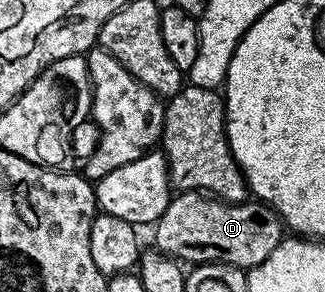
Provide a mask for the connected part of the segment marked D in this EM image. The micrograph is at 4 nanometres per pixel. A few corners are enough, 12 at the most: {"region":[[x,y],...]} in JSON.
{"region":[[181,191],[154,246],[184,264],[261,265],[285,237],[265,203]]}

